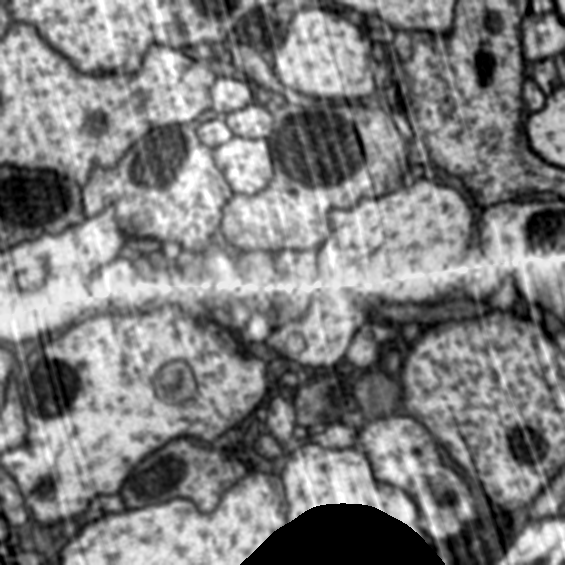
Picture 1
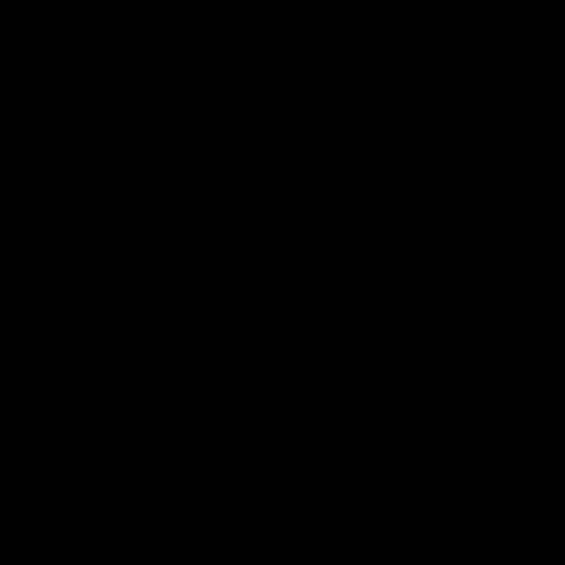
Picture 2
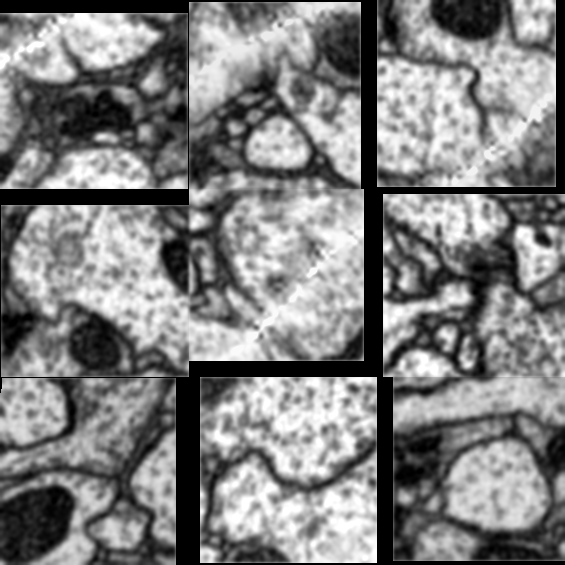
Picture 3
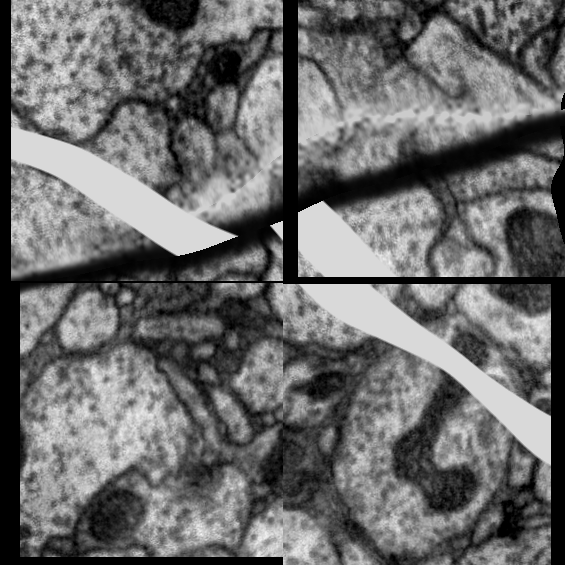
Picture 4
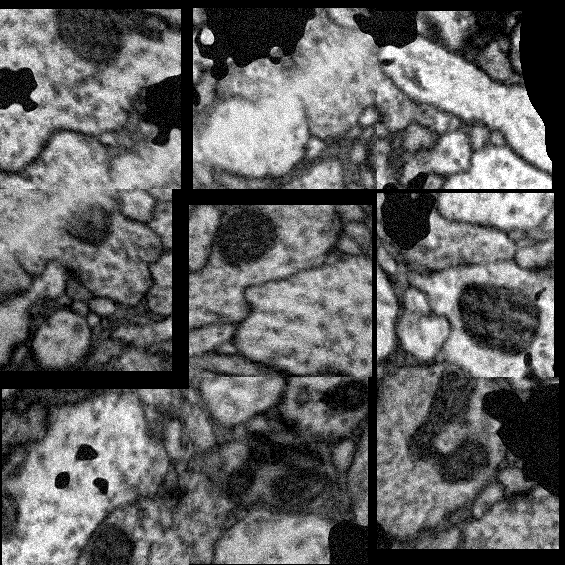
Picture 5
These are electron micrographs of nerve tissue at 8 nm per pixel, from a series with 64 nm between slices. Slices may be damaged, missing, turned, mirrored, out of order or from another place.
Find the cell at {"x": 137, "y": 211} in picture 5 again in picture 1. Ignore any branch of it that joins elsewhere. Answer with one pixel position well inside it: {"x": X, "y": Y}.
{"x": 214, "y": 134}

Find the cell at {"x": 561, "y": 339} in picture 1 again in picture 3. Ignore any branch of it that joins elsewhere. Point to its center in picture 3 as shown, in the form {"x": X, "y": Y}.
{"x": 197, "y": 222}

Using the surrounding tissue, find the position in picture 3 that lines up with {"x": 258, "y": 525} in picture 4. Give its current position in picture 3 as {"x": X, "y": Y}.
{"x": 136, "y": 166}

